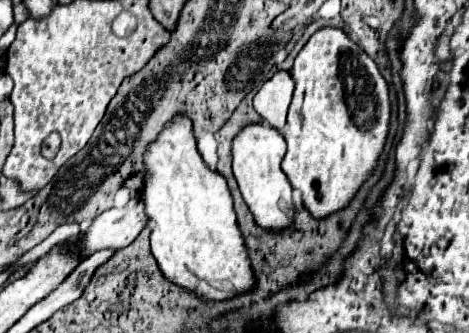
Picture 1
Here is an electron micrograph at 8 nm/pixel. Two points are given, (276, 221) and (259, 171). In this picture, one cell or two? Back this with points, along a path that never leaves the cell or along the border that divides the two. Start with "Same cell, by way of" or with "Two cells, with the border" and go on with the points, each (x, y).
Same cell, by way of (260, 189)

